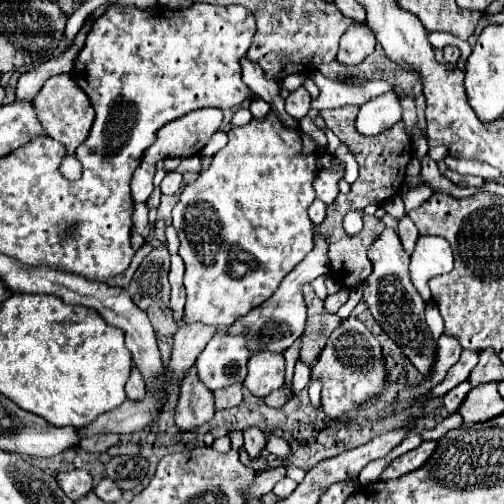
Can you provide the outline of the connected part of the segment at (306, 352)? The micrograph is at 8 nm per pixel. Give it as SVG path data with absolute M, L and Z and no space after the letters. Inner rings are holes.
M307 283L303 287L303 297L305 297L305 305L307 305L307 327L303 333L303 347L299 353L299 359L307 365L311 365L311 361L315 359L315 355L325 347L329 335L343 323L337 315L329 315L323 309L323 301L315 295L313 287Z

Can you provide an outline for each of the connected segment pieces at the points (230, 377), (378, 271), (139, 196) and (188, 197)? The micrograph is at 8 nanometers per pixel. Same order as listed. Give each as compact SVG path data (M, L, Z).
M217 329L217 335L197 357L197 375L211 391L243 383L249 355L245 335L229 335L227 329Z
M383 229L381 235L369 245L369 261L373 263L373 273L365 279L365 303L375 317L375 321L385 329L385 333L403 349L409 361L423 373L429 375L429 369L435 361L435 341L425 323L425 303L415 291L409 279L409 253L403 249L399 235L393 229Z
M141 163L139 169L135 171L131 179L131 197L135 203L147 201L147 197L153 191L153 175L155 175L155 165Z
M269 111L263 119L251 119L247 125L243 127L233 127L229 133L229 143L211 159L209 169L205 169L203 173L199 173L199 177L189 183L181 195L179 195L179 203L173 209L173 227L177 229L181 247L179 247L179 255L185 261L185 289L187 289L187 303L185 303L185 313L183 313L183 323L205 323L205 325L213 325L213 327L229 327L233 325L241 315L247 315L253 307L261 305L265 299L269 299L273 295L273 291L277 291L277 287L281 285L283 277L293 271L293 267L297 263L301 263L305 259L305 255L313 249L313 223L309 221L307 215L307 207L313 203L315 199L315 191L313 191L313 179L317 177L317 157L321 153L317 141L303 133L299 127L287 127L281 123L279 115L275 111Z

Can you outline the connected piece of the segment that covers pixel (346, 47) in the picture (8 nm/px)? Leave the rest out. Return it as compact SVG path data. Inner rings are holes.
M353 25L349 27L339 43L339 53L337 53L337 61L341 65L357 65L361 63L367 55L373 53L375 49L375 35L373 31L369 31L367 25Z

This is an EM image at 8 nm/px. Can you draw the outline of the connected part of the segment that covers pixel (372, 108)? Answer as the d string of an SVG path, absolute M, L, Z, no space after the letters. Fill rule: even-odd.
M389 91L383 93L375 99L371 99L369 103L365 103L355 119L355 129L361 135L379 135L381 131L389 129L393 123L401 121L401 105L399 105L399 97Z

